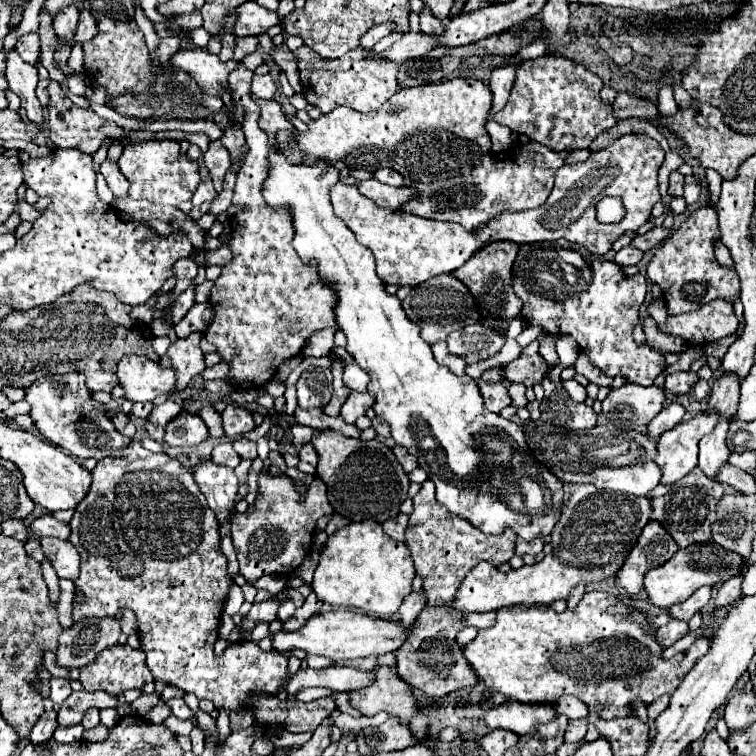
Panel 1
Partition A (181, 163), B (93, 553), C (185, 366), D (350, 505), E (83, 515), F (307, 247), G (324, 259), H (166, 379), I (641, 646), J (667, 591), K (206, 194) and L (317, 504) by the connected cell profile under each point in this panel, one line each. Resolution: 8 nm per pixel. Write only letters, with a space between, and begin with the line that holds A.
A
B E
C
D
F G
H
I
J
K
L

